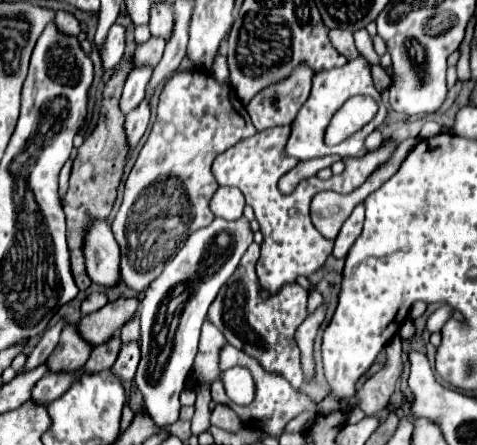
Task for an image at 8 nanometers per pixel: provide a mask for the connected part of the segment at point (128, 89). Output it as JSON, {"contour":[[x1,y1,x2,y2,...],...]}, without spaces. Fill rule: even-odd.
{"contour":[[143,67,143,69,133,69,125,81,125,87,123,87,123,95,119,99,119,109,127,115,131,113,131,109,135,109,135,105,139,105,145,97,145,87,149,83,149,77,151,77,153,69,149,67]]}

